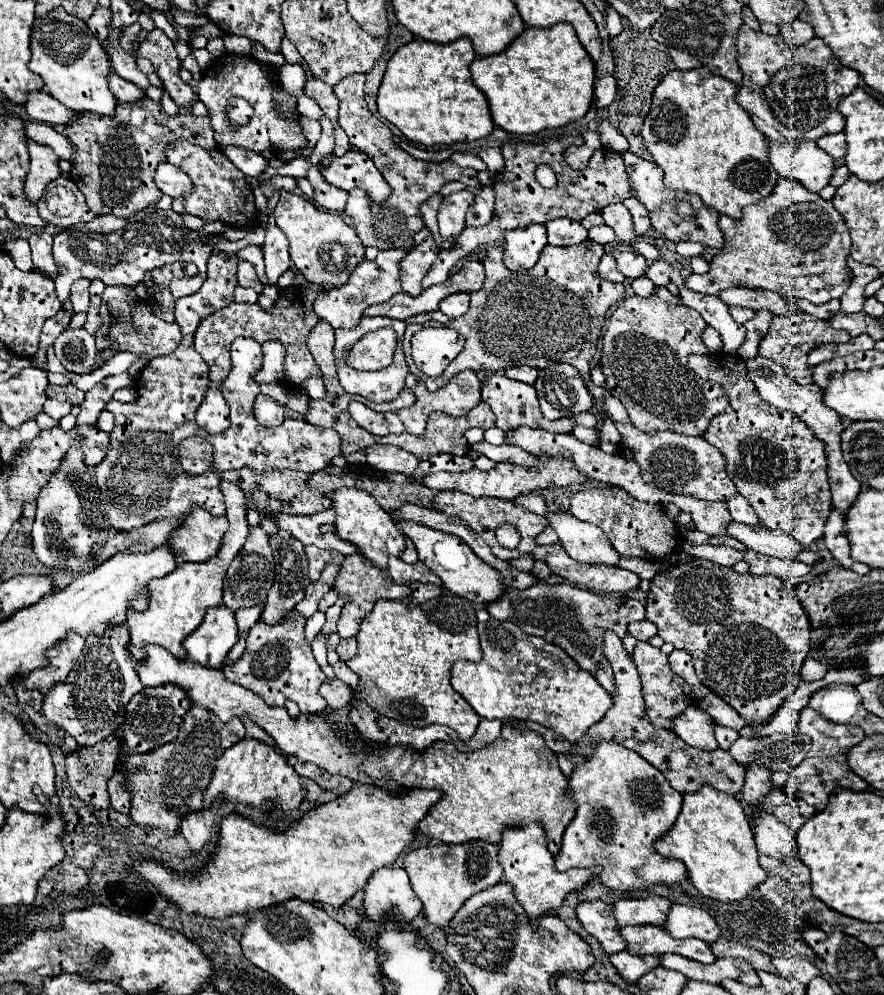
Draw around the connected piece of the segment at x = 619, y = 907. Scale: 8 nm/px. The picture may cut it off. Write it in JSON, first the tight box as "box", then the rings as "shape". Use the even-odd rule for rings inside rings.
{"box":[612,897,672,927],"shape":[[[664,897],[620,899],[612,905],[612,915],[620,927],[624,925],[664,925],[670,905],[672,903]]]}

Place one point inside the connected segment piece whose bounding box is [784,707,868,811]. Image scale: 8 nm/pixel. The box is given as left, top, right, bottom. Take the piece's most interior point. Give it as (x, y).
(824, 769)

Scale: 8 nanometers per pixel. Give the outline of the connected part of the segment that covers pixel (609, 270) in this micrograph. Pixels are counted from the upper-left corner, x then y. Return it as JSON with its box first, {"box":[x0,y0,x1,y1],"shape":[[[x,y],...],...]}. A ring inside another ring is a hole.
{"box":[598,253,626,283],"shape":[[[606,253],[606,255],[602,257],[602,261],[598,263],[598,275],[600,275],[602,279],[614,281],[614,283],[624,283],[624,281],[626,281],[626,277],[616,269],[616,261],[614,261],[614,257],[612,257],[610,253]]]}

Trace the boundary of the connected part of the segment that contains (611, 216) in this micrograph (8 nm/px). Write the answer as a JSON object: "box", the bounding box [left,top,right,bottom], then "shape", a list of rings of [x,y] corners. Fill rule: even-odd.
{"box":[602,203,660,261],"shape":[[[622,203],[608,205],[608,207],[602,211],[602,217],[604,217],[604,223],[614,229],[618,241],[628,243],[632,249],[636,249],[636,251],[638,251],[642,257],[646,257],[648,261],[654,261],[654,259],[660,257],[658,249],[656,249],[654,245],[650,245],[642,235],[638,235],[638,233],[634,231],[632,215],[628,213],[628,209],[626,209]]]}

